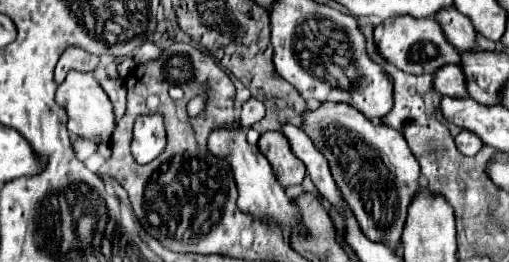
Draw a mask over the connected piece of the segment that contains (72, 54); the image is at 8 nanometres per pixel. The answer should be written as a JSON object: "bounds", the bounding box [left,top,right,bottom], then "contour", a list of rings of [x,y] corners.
{"bounds":[55,48,99,84],"contour":[[[67,48],[63,56],[57,62],[55,68],[55,82],[61,84],[69,70],[81,70],[81,72],[93,72],[99,66],[99,56],[93,56],[81,48]]]}

